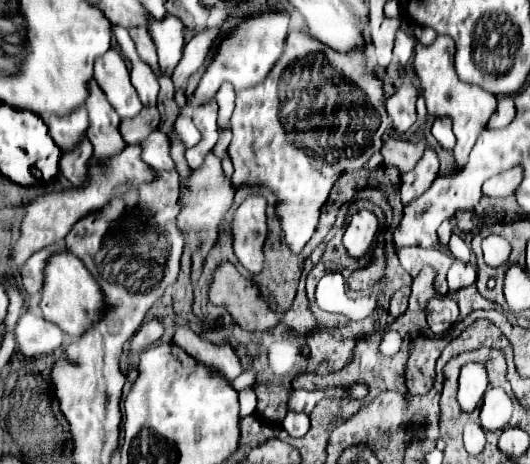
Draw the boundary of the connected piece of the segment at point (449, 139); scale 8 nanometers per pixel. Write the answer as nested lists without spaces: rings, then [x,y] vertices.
[[[435,119],[433,127],[431,127],[431,133],[433,137],[445,147],[445,149],[453,149],[453,143],[455,143],[455,137],[453,137],[453,131],[451,131],[451,119]]]

